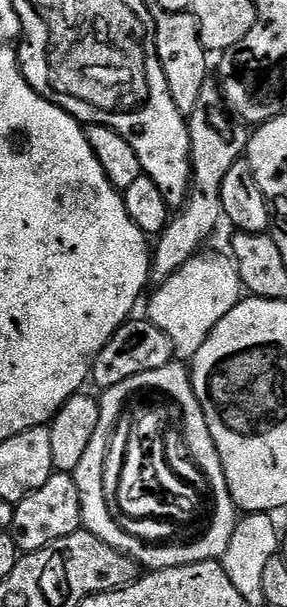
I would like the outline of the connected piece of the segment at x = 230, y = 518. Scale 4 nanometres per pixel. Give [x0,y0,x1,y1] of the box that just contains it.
[73,362,240,572]

